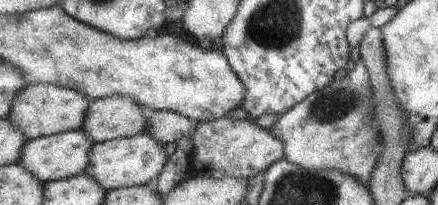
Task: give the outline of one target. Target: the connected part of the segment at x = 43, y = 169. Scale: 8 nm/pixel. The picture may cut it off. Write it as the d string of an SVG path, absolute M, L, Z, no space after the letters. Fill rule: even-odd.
M78 129L54 136L42 137L27 141L19 165L23 165L29 172L48 184L78 175L83 175L92 162L92 149L95 144L87 131Z

